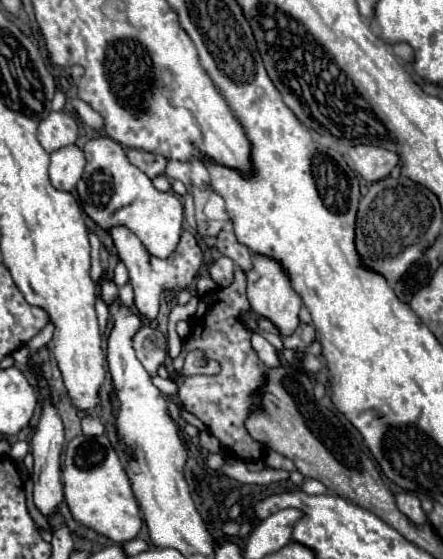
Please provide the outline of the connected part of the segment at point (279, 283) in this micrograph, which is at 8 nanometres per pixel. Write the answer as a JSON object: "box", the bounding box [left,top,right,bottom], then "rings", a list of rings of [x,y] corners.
{"box":[245,253,301,335],"rings":[[[253,253],[253,267],[245,275],[247,275],[247,297],[249,297],[251,309],[261,317],[271,319],[283,335],[291,335],[299,325],[301,297],[295,293],[291,279],[287,271],[283,269],[283,265],[271,257]]]}

